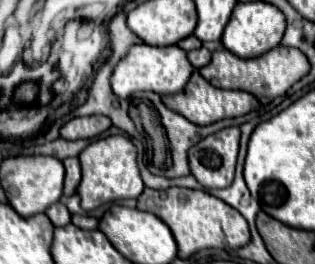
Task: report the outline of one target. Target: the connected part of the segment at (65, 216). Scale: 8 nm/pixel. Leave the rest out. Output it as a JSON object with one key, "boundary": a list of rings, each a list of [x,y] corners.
{"boundary":[[[54,203],[48,211],[46,211],[46,215],[50,217],[50,221],[56,225],[56,227],[62,227],[62,225],[68,225],[70,223],[70,213],[68,213],[68,209],[62,205],[62,203]]]}

